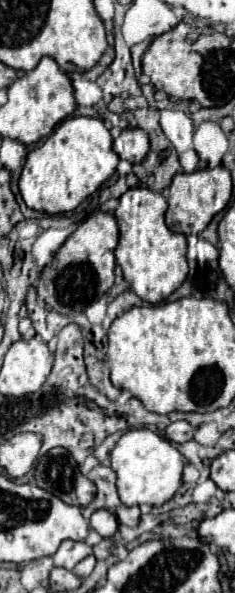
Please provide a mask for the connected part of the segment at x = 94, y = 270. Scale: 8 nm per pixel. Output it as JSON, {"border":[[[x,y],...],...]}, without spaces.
{"border":[[[110,212],[94,214],[84,220],[74,234],[60,246],[54,260],[42,270],[38,296],[58,314],[74,318],[84,312],[84,308],[104,296],[114,284],[114,250],[118,244],[118,224]]]}

